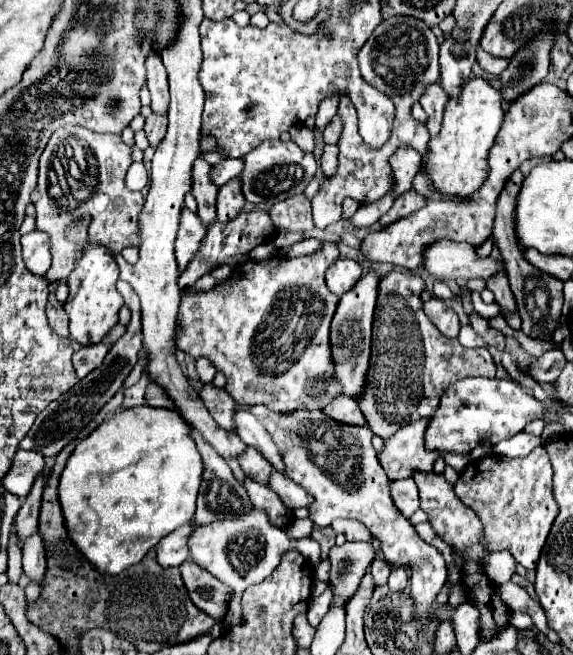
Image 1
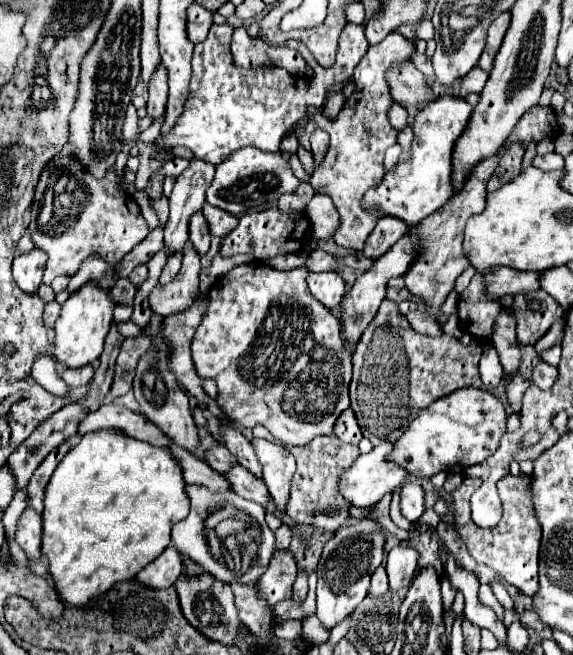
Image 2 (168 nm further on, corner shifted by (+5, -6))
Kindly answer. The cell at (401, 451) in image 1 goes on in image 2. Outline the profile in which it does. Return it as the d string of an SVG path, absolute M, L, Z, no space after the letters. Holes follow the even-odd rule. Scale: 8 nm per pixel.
M383 442L375 446L369 454L361 454L355 464L341 474L341 494L353 504L353 506L371 506L379 502L385 494L391 494L397 486L405 484L409 472L405 468L399 468L393 460L387 460L387 452L391 452L393 442Z

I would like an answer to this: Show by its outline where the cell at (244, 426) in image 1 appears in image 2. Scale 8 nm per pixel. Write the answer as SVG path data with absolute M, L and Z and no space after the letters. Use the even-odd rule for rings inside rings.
M253 438L251 446L255 448L257 460L263 466L263 480L269 488L273 502L277 510L283 510L291 488L291 476L295 472L295 458L287 448L269 440Z

